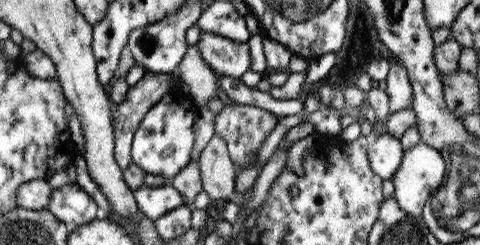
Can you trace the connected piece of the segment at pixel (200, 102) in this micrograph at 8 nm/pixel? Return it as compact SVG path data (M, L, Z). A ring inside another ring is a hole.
M195 45L187 47L174 73L190 88L189 97L199 109L207 107L208 101L215 98L219 89L216 74L204 63Z

